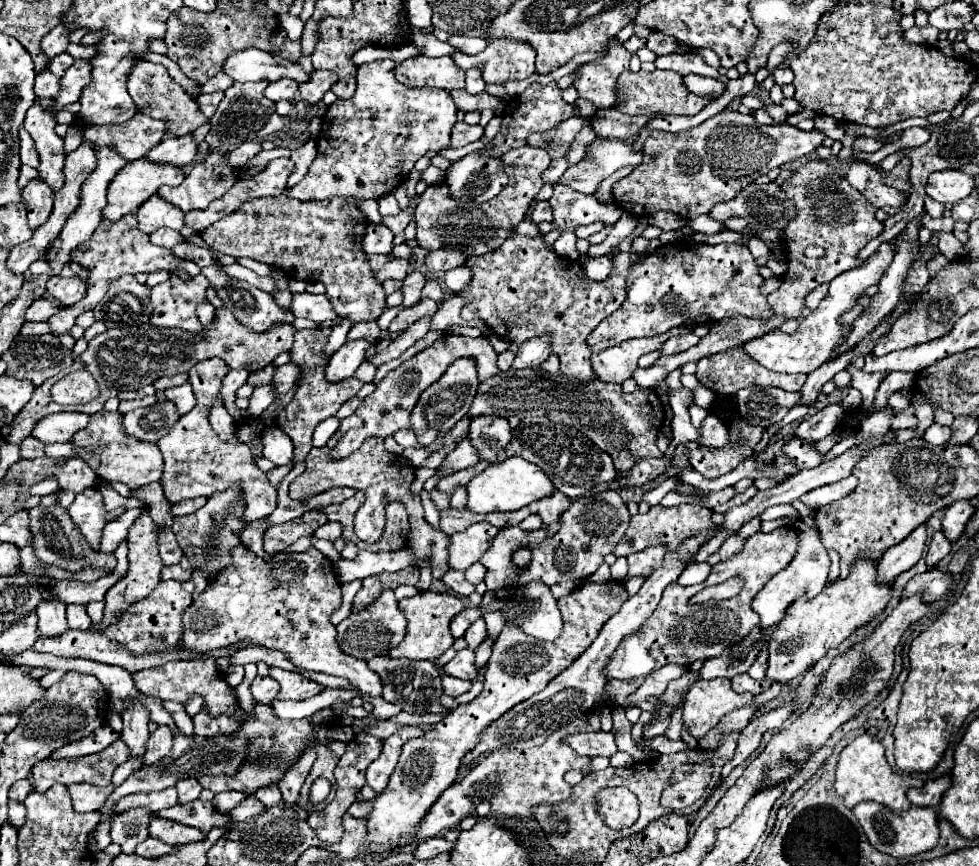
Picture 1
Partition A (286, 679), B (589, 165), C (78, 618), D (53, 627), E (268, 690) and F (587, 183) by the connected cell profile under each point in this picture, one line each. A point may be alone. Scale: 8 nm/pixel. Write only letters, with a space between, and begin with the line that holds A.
A
B F
C
D
E

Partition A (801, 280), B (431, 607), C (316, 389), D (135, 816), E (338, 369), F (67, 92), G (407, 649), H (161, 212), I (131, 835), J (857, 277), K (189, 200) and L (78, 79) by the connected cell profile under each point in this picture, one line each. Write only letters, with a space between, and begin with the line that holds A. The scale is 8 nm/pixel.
A
B G
C
D I
E
F L
H
J
K

